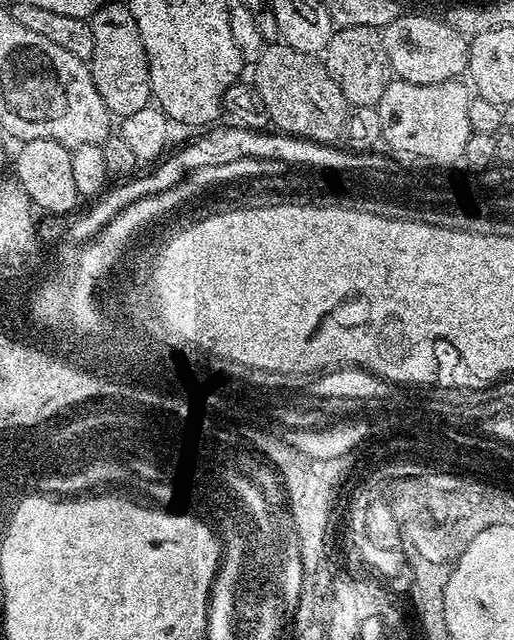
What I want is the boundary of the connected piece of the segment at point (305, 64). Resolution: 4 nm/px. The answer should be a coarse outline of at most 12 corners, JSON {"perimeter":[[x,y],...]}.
{"perimeter":[[266,44],[254,89],[279,133],[334,142],[348,124],[317,55]]}

